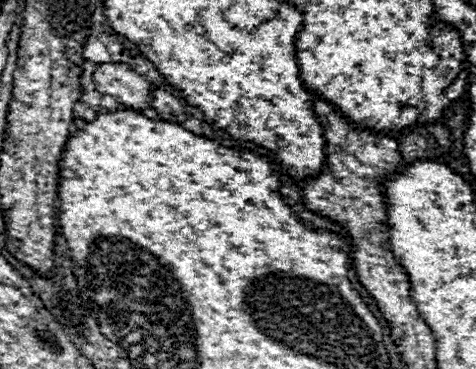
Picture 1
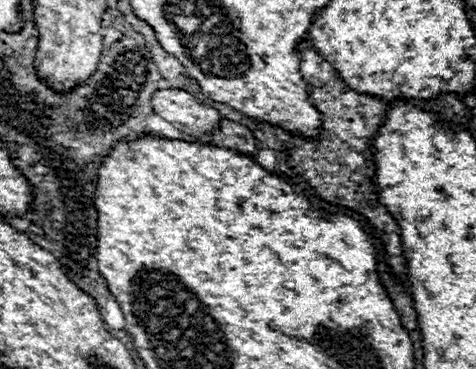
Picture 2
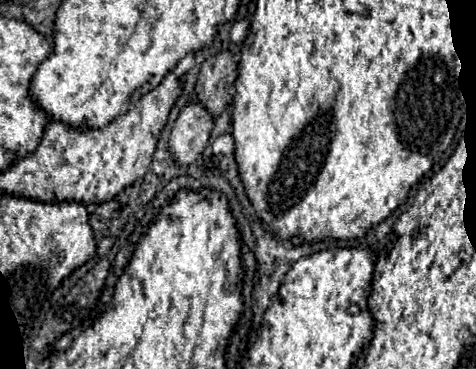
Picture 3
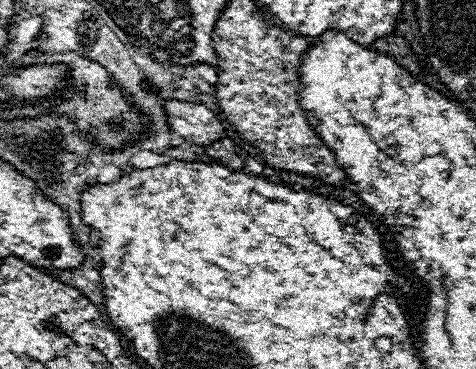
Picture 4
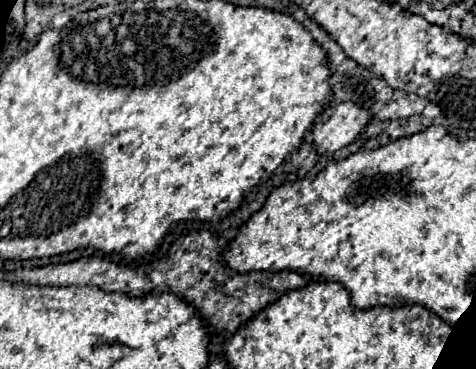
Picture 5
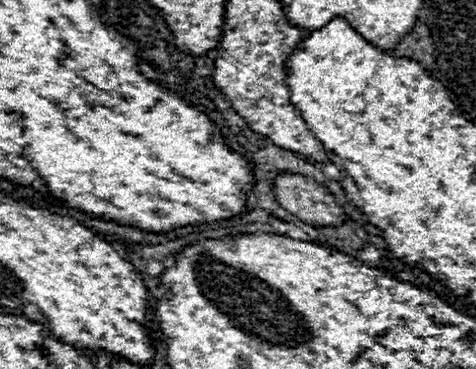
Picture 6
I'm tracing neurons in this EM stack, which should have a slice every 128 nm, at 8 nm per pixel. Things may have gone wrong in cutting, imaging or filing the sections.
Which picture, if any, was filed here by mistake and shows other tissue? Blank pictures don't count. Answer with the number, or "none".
none

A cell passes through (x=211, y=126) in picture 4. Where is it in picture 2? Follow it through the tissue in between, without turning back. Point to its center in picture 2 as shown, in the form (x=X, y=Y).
(x=183, y=111)

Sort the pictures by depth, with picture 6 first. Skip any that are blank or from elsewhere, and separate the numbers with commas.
6, 3, 4, 2, 5, 1

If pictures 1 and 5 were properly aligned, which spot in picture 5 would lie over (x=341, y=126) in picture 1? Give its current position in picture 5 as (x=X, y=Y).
(x=236, y=297)

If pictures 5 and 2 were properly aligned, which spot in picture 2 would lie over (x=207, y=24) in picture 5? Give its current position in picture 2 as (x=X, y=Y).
(x=118, y=258)

